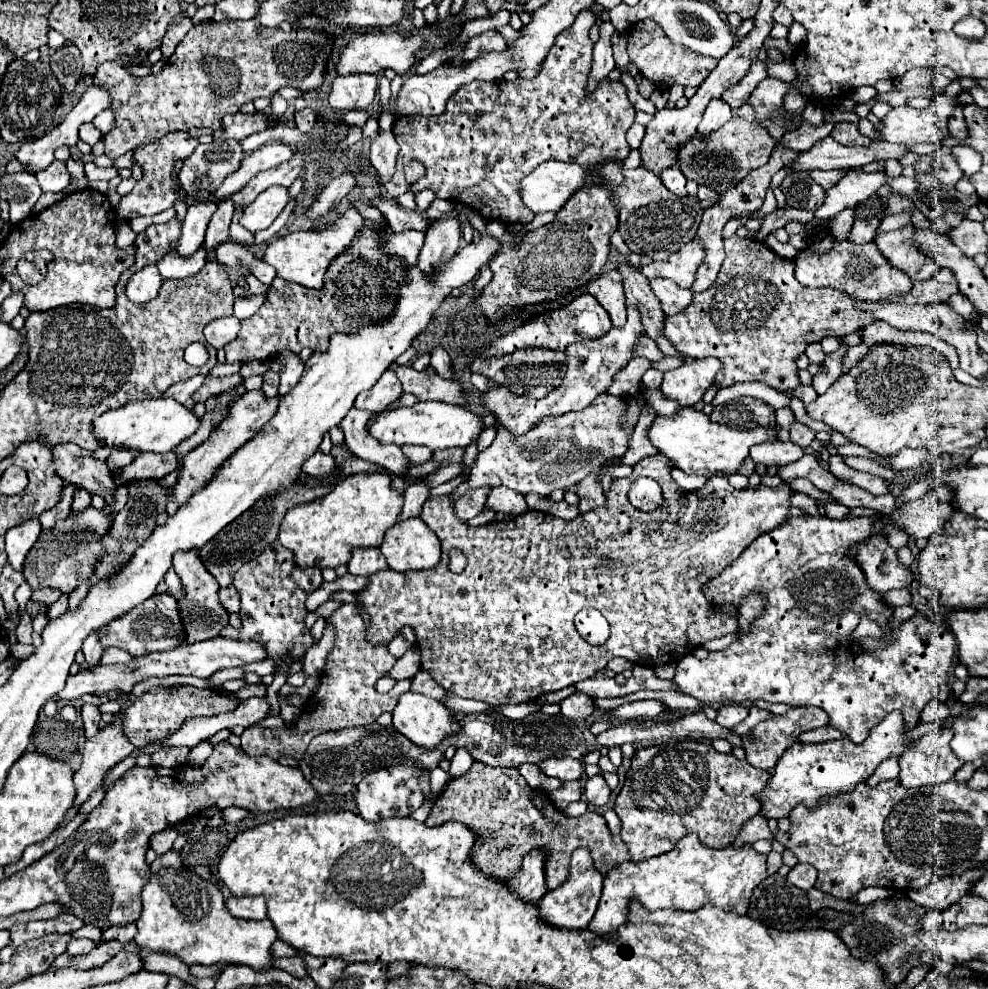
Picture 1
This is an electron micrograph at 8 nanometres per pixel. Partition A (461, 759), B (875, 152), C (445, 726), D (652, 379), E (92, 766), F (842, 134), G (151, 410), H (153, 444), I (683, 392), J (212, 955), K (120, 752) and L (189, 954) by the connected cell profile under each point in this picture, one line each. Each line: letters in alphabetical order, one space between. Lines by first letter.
A
B
C
D
E K
F
G H
I
J L

